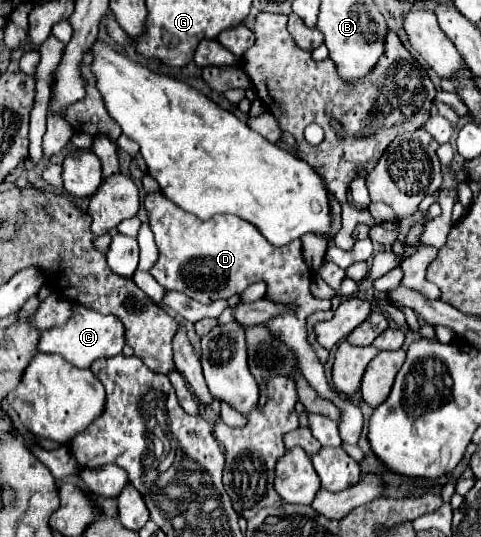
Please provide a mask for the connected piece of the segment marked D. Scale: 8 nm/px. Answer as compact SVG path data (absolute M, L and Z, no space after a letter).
M161 193L147 195L145 209L159 249L159 259L149 273L165 289L181 291L199 303L213 303L217 299L229 299L231 295L243 293L255 281L263 281L267 285L265 297L269 301L279 305L291 305L289 311L283 311L273 319L269 319L265 327L271 331L273 337L283 341L283 345L287 345L293 351L295 365L299 365L299 371L309 381L309 385L319 393L319 397L335 401L335 405L343 411L339 421L341 439L343 443L357 445L363 427L361 411L351 401L339 399L339 393L327 385L323 365L307 341L307 317L315 311L331 309L331 301L317 299L311 295L313 273L303 257L301 241L295 239L285 247L273 247L249 221L243 221L235 215L215 215L209 221L201 221L195 215L173 205Z

